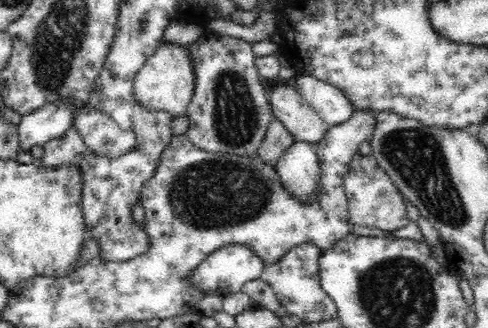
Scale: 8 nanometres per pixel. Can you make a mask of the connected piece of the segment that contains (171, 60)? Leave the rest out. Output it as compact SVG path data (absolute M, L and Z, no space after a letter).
M162 42L137 72L134 91L138 101L145 107L150 107L152 111L170 111L175 117L179 117L191 104L195 86L195 64L190 46Z

